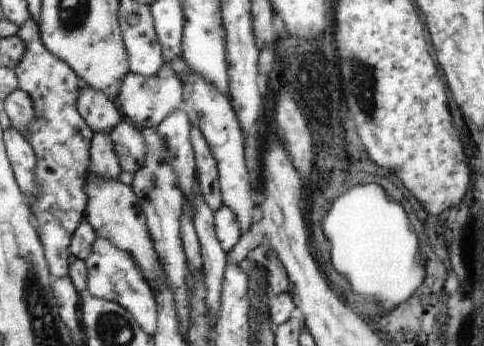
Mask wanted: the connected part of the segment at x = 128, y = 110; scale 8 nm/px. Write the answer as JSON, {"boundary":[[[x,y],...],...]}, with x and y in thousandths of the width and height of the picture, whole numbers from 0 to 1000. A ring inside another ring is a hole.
{"boundary":[[[341,179],[320,220],[300,223],[287,211],[267,208],[250,243],[238,292],[246,298],[254,329],[271,347],[275,364],[287,373],[320,373],[349,329],[378,306],[376,249],[370,214]]]}

